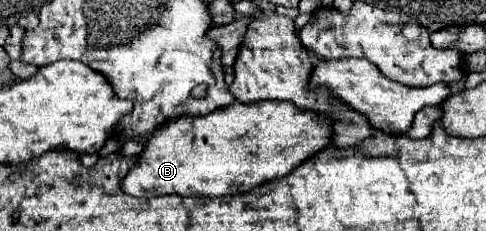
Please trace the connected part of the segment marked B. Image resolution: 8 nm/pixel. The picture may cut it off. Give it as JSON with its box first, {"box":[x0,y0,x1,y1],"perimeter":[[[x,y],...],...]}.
{"box":[122,100,330,198],"perimeter":[[[260,100],[252,104],[234,102],[200,118],[176,118],[176,122],[158,126],[146,140],[144,150],[138,154],[132,172],[124,176],[122,190],[130,196],[180,194],[198,198],[218,198],[226,194],[240,194],[268,180],[290,174],[296,166],[300,166],[300,162],[320,152],[328,144],[330,124],[326,124],[324,118],[318,118],[316,112],[304,112],[292,102],[282,100]]]}

